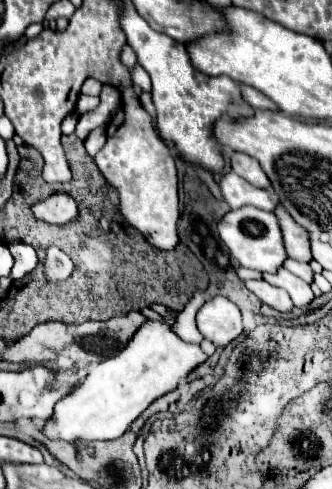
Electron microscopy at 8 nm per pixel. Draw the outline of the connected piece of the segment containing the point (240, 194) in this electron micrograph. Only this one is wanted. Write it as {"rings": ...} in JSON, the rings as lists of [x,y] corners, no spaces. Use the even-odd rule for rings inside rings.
{"rings":[[[230,172],[222,178],[220,182],[224,200],[230,204],[230,208],[242,208],[242,206],[256,206],[260,210],[276,210],[278,198],[276,194],[270,194],[268,190],[256,188],[250,182],[246,182],[244,178],[240,178],[236,172]]]}

